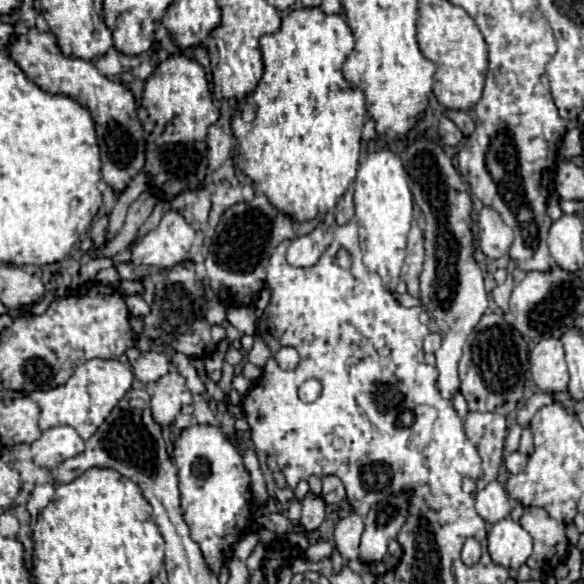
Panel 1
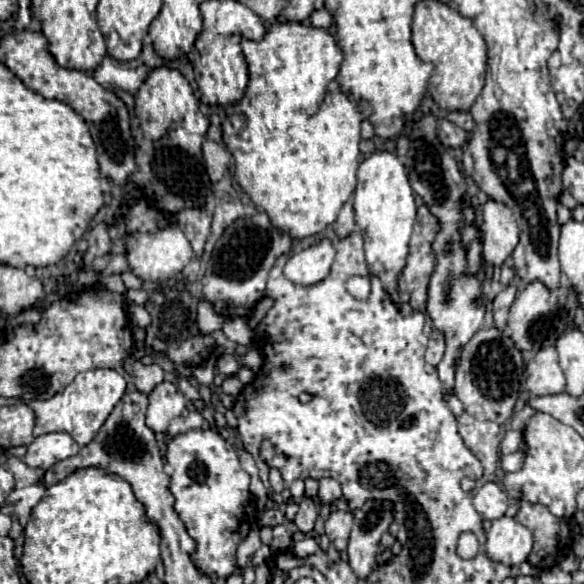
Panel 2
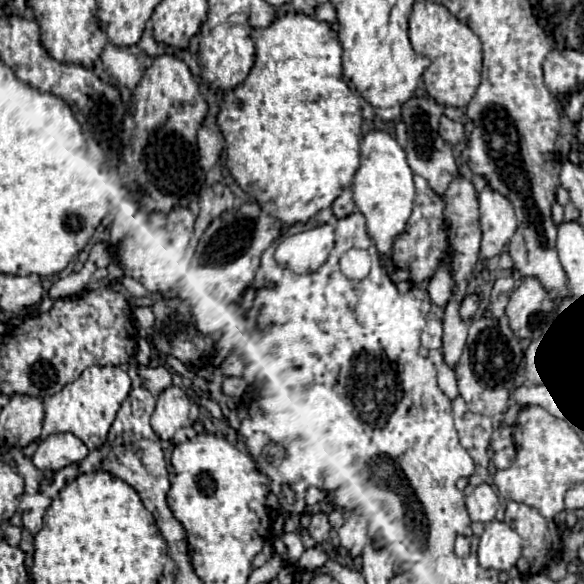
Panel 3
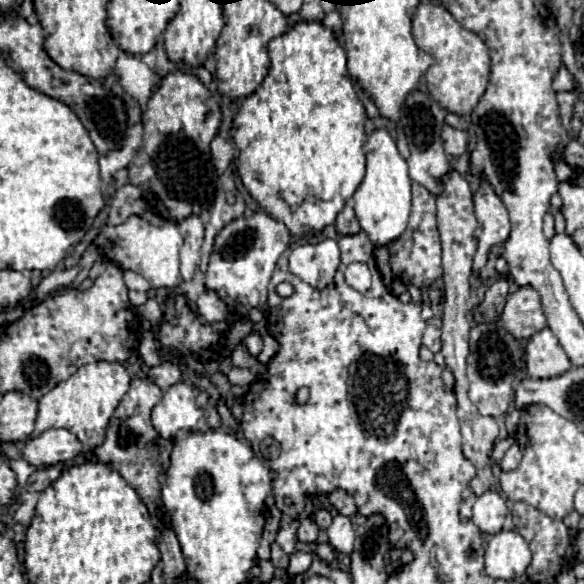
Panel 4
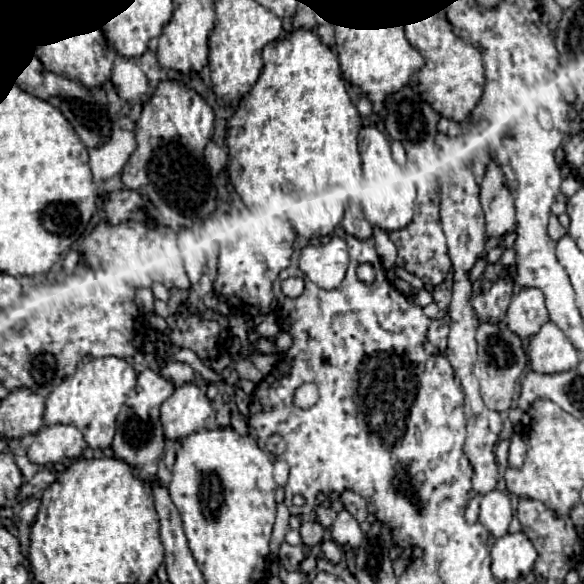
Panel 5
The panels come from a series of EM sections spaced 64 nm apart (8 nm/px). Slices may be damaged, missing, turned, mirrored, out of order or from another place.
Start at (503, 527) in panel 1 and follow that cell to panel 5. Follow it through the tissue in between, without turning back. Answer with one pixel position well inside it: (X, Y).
(513, 557)

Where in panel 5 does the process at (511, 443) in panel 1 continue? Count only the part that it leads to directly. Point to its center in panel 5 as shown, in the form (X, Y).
(502, 450)

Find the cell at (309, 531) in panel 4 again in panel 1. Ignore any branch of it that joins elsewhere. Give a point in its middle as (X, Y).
(313, 509)

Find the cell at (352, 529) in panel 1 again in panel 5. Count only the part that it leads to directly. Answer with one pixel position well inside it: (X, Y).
(346, 531)

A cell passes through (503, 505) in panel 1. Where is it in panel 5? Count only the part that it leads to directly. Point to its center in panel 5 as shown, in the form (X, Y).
(497, 514)

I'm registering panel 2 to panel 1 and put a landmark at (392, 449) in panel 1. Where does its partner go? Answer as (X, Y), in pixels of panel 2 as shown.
(389, 450)

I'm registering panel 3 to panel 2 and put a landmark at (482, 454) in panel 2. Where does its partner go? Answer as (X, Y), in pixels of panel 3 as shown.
(477, 449)

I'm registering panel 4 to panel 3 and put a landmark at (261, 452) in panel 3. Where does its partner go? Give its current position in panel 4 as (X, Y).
(260, 446)

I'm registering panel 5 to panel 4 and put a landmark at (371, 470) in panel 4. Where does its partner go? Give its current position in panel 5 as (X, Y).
(378, 467)

